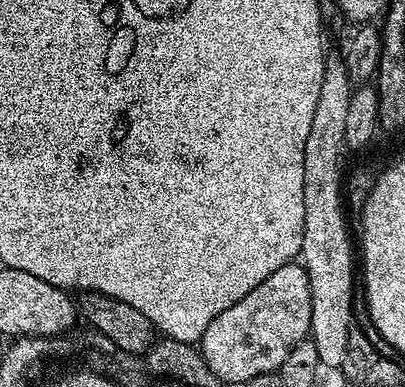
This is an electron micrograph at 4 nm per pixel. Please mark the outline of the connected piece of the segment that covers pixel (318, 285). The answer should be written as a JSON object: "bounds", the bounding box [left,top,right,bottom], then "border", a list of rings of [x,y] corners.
{"bounds":[301,54,355,368],"border":[[[330,54],[325,58],[323,82],[319,89],[319,100],[315,105],[314,118],[311,121],[310,134],[303,151],[303,243],[301,244],[301,264],[307,271],[308,285],[311,287],[313,339],[318,343],[321,364],[324,368],[340,368],[346,353],[347,335],[352,328],[353,313],[353,265],[355,269],[355,249],[345,223],[344,178],[341,177],[339,153],[344,146],[347,127],[347,108],[353,86],[348,79],[346,65],[342,56]]]}

